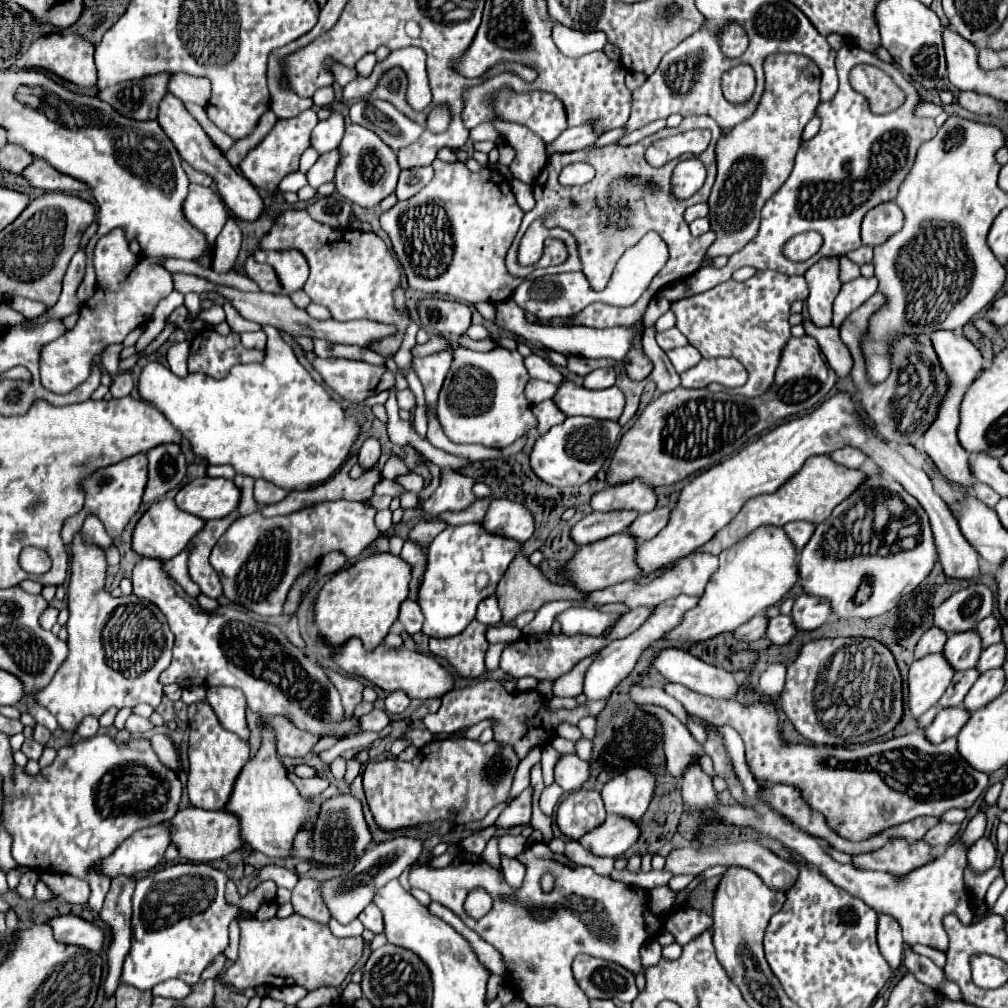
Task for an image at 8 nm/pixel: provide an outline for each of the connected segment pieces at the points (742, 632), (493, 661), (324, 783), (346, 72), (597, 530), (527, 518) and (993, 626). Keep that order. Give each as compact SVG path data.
M764 615L752 617L752 619L746 621L740 629L734 631L734 639L740 639L740 641L746 641L746 643L752 643L752 641L760 639L760 637L766 633L766 625L768 625L768 619L766 619Z
M490 645L488 647L488 651L486 651L486 669L490 669L490 671L498 669L500 653L504 651L504 647L508 647L508 645Z
M290 773L288 775L289 779L292 779L292 783L298 787L298 791L302 793L302 795L320 795L328 785L330 785L330 781L328 779L318 779L318 777L310 777L310 779L300 779L300 777L296 777L294 773Z
M330 63L330 69L332 69L332 73L334 73L334 77L336 77L336 83L338 85L348 85L354 77L356 77L356 69L348 69L348 67L344 67L344 65L334 65L334 63Z
M592 511L584 519L580 519L572 529L570 537L576 545L588 545L596 543L600 539L606 539L610 535L622 533L628 529L628 525L638 517L638 513L622 511L622 513L598 513Z
M492 499L482 525L492 533L514 537L516 541L528 541L534 533L534 515L518 501Z
M992 615L986 617L984 621L980 621L980 623L976 625L976 633L978 633L980 639L982 639L982 649L986 649L986 647L1002 641L1000 625L998 625L998 621L996 621Z

